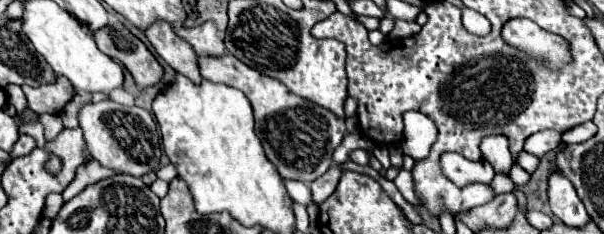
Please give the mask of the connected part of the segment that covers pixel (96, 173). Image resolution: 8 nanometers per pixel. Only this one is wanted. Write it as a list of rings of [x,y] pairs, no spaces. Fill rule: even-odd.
[[[91,161],[89,165],[81,165],[79,169],[77,169],[77,175],[75,175],[75,179],[67,185],[67,189],[63,191],[65,193],[65,201],[67,199],[71,199],[75,193],[79,193],[81,189],[85,189],[87,185],[91,185],[91,183],[95,183],[95,181],[101,181],[101,179],[105,179],[105,177],[113,177],[113,175],[117,175],[117,173],[121,173],[121,171],[111,171],[111,169],[107,169],[107,167],[103,167],[101,163],[97,163],[97,161]]]

